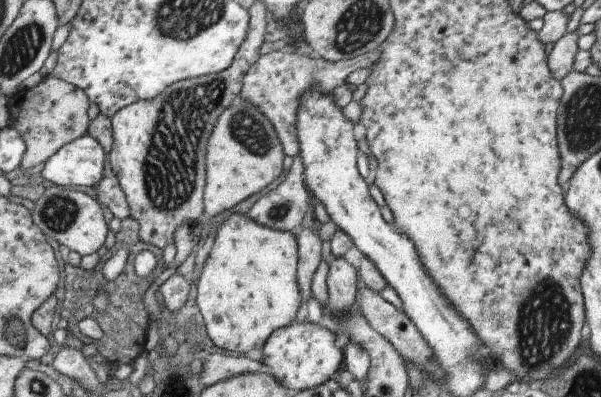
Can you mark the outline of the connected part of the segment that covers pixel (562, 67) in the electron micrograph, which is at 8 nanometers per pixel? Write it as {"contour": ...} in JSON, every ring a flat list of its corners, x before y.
{"contour":[[575,31,564,34,554,42,552,50,550,50,546,64,548,64,548,70,552,72,552,78,556,82,560,82,566,74,572,71,574,54,578,50,577,38,578,34]]}

